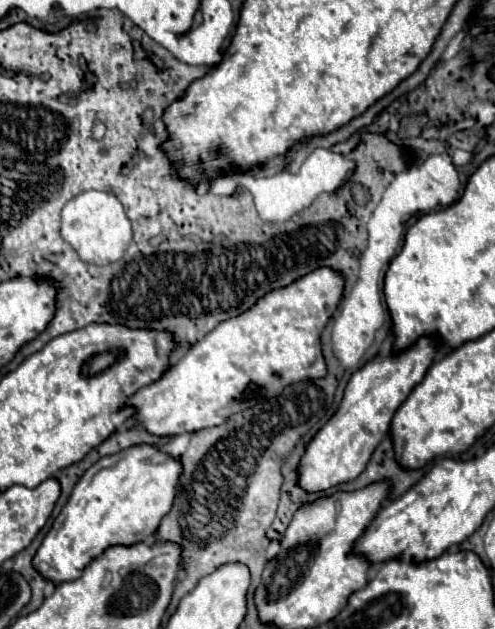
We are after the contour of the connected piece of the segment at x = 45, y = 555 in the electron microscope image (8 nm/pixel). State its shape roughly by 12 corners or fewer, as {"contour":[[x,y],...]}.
{"contour":[[146,443],[100,459],[36,551],[54,583],[152,537],[182,463]]}

